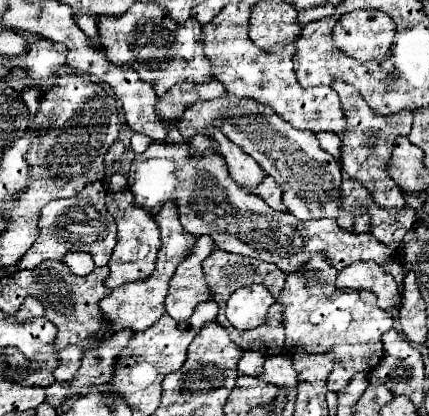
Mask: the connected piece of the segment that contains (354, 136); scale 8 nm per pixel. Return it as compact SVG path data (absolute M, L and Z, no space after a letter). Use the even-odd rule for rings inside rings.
M338 80L338 82L332 82L332 88L338 92L342 108L346 112L346 116L348 116L348 130L342 136L342 170L350 178L358 180L368 190L368 194L372 196L372 200L378 206L384 206L386 210L400 210L404 206L404 198L402 198L396 182L388 176L386 162L390 160L394 140L400 134L402 136L410 134L412 112L410 110L402 110L402 112L398 112L394 116L380 116L380 114L374 114L374 110L370 110L370 106L366 106L366 100L350 84ZM372 136L382 136L384 142L374 144L370 140Z

